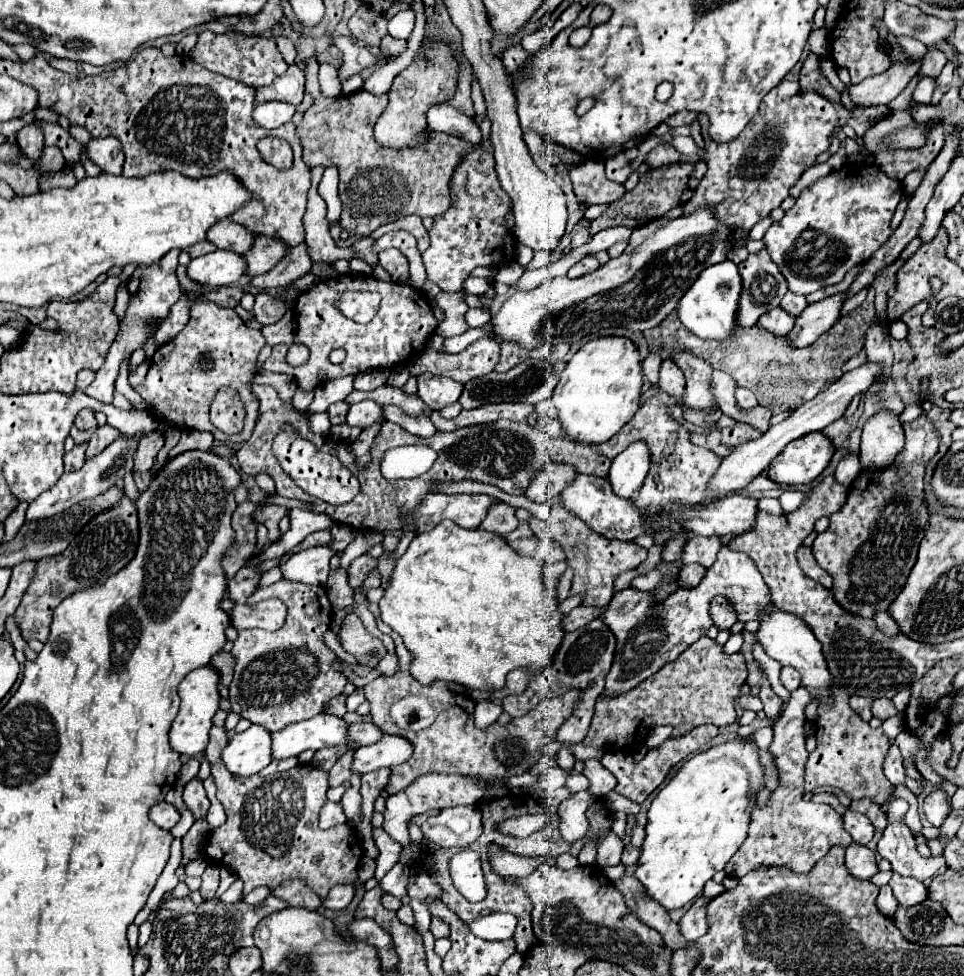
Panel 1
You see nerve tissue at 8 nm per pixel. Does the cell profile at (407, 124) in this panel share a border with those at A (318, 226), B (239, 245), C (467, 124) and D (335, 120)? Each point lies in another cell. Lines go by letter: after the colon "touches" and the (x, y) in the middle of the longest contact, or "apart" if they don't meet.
A: apart
B: apart
C: touches (426, 113)
D: touches (391, 146)

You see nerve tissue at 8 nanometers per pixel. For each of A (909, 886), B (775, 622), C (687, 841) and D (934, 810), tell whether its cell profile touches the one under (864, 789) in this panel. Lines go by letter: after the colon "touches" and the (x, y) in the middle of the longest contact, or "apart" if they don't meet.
A: apart
B: touches (826, 704)
C: apart
D: apart

